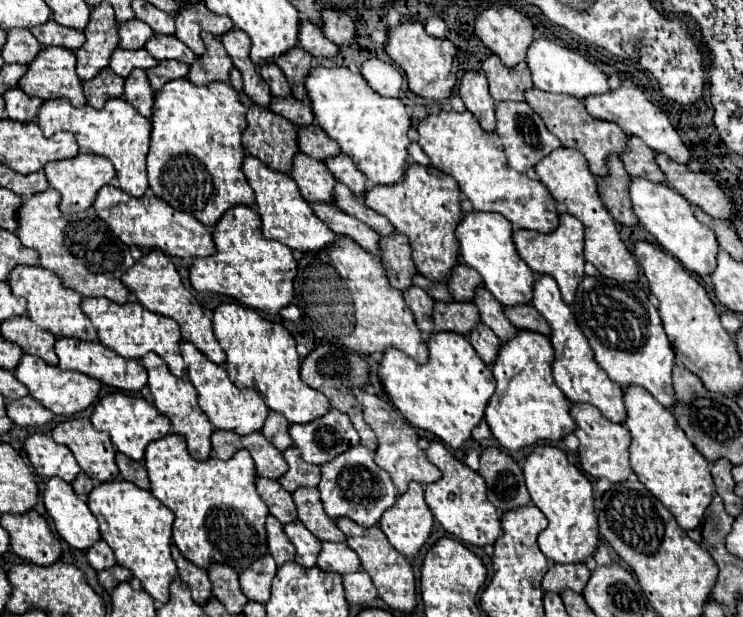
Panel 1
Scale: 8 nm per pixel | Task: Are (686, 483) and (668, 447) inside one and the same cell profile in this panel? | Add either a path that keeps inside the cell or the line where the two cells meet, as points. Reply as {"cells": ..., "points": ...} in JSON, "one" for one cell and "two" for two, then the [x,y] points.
{"cells":"one","points":[[682,462]]}

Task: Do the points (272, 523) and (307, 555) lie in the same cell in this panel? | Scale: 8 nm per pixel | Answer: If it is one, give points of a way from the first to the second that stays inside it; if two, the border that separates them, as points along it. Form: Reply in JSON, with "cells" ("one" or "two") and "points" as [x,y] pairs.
{"cells":"two","points":[[283,524],[283,533],[287,536],[287,539],[289,539],[289,541],[295,546],[294,561]]}

